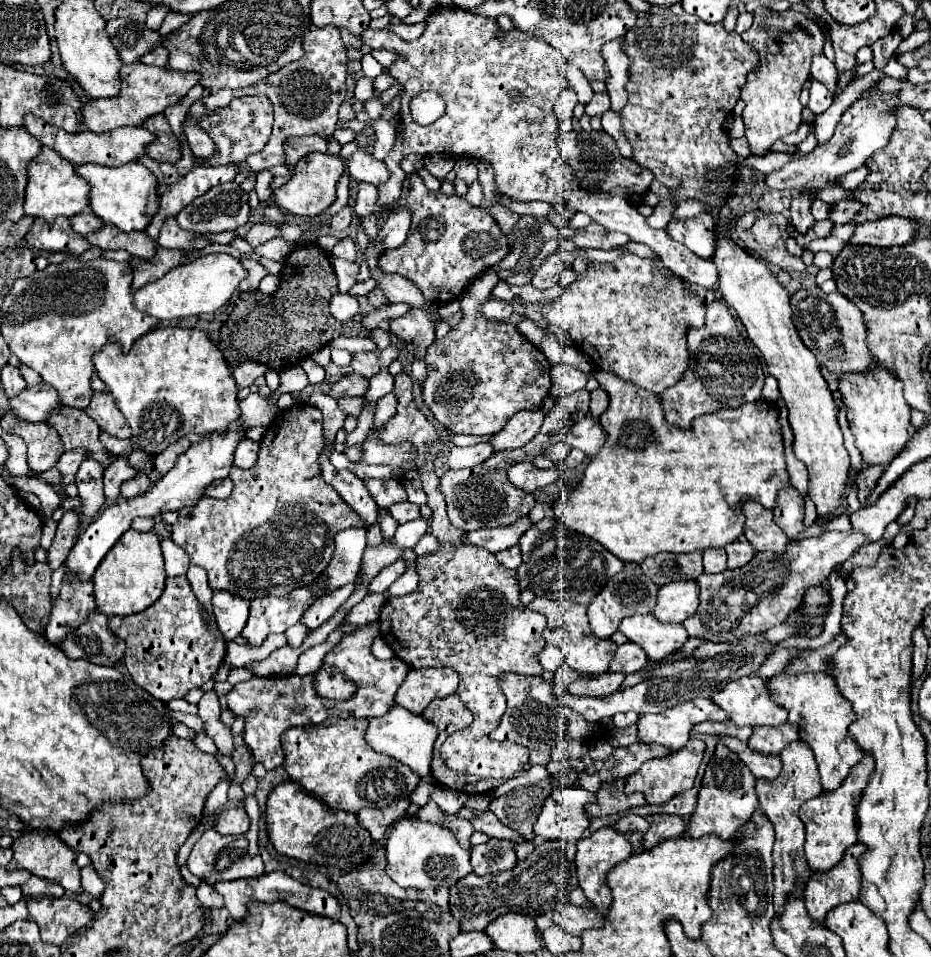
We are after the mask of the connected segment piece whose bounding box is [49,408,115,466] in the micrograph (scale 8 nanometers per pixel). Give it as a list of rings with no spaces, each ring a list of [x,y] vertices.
[[[65,408],[65,414],[53,414],[53,418],[49,418],[49,424],[61,434],[65,450],[83,446],[89,450],[89,458],[101,462],[103,466],[109,466],[109,462],[115,458],[99,442],[99,426],[83,410]]]

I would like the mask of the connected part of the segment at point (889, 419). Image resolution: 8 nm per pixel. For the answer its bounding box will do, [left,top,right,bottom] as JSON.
[839,362,911,466]

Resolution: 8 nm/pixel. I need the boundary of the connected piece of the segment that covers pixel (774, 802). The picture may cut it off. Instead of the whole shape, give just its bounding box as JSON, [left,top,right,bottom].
[755,740,823,914]

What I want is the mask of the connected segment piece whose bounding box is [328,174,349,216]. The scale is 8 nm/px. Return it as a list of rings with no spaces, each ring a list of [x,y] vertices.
[[[343,174],[343,176],[341,176],[338,184],[337,184],[337,200],[329,207],[329,213],[333,216],[335,215],[337,212],[339,212],[339,210],[341,210],[341,208],[343,208],[343,206],[345,206],[348,203],[348,199],[349,199],[349,177],[347,174]]]

